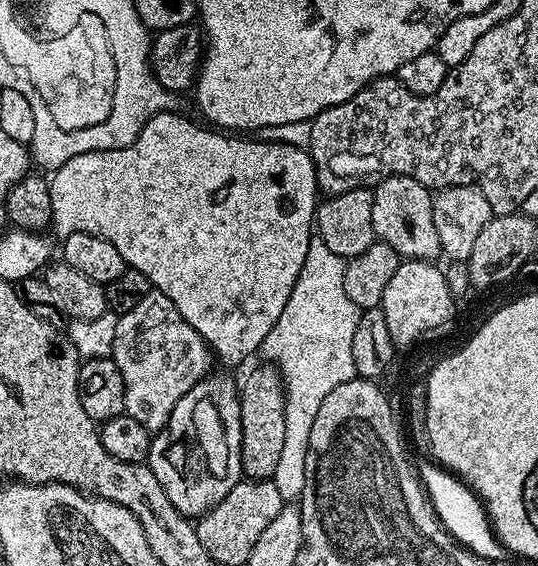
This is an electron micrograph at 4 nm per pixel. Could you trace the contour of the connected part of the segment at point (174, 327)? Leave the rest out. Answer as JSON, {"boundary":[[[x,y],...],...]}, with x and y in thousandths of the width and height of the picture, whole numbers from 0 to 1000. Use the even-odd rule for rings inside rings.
{"boundary":[[[271,518],[238,546],[243,546],[238,553],[221,553],[206,622],[232,677],[232,730],[255,740],[262,754],[303,761],[322,733],[322,719],[383,668],[377,664],[392,645],[396,624],[374,590],[351,578],[336,549],[322,542],[322,528],[305,518]]]}

